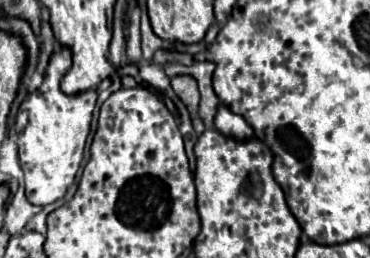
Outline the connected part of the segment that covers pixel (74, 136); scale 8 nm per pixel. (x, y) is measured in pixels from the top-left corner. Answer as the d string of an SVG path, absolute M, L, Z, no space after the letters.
M58 46L50 56L42 84L20 104L16 116L18 156L26 178L26 198L36 206L46 206L64 198L68 186L74 182L74 176L80 168L84 144L90 132L96 92L88 90L68 96L60 90L62 72L68 70L70 64L70 48Z

